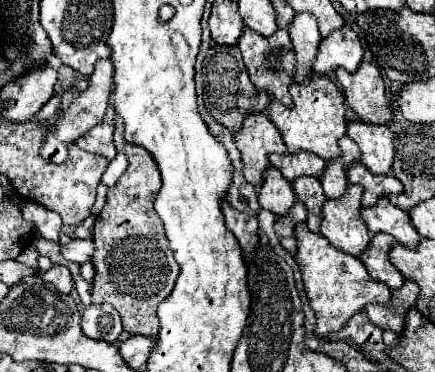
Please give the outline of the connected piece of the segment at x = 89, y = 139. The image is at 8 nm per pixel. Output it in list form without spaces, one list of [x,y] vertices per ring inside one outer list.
[[[100,123],[96,125],[94,129],[90,129],[82,139],[76,141],[76,145],[84,151],[90,151],[90,153],[96,153],[96,155],[102,155],[106,157],[108,161],[112,161],[116,157],[116,145],[114,145],[114,139],[112,139],[112,131],[114,127],[108,125],[108,123]]]

